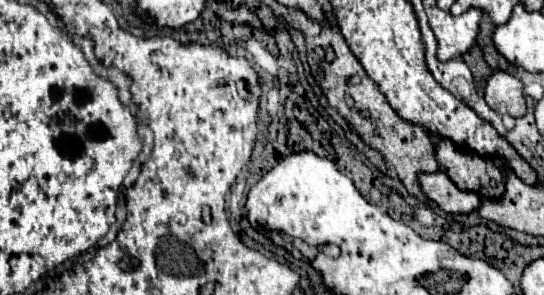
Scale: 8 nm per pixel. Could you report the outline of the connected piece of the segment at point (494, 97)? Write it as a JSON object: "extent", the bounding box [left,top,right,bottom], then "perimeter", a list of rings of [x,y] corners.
{"extent":[485,70,527,118],"perimeter":[[[497,70],[487,80],[485,100],[487,100],[489,108],[501,116],[509,114],[513,118],[519,118],[519,116],[525,116],[525,112],[527,112],[521,80],[503,70]]]}

